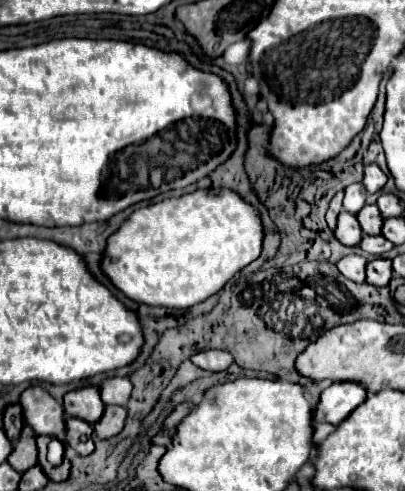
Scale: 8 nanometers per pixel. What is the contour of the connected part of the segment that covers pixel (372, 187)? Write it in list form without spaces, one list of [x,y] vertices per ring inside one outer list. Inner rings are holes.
[[[368,164],[364,168],[364,180],[362,182],[364,182],[366,190],[370,194],[374,194],[374,192],[378,192],[386,184],[386,174],[380,170],[378,164]]]

